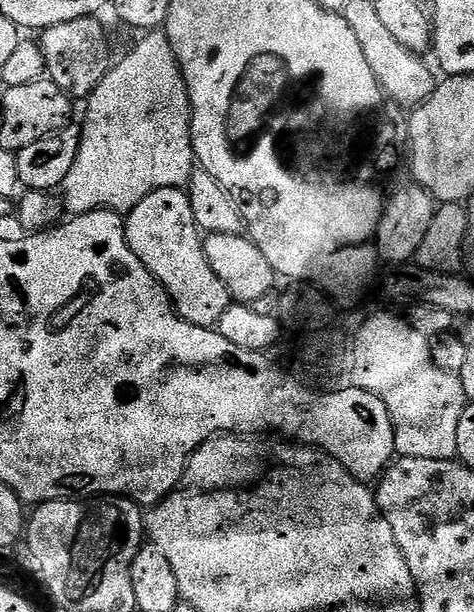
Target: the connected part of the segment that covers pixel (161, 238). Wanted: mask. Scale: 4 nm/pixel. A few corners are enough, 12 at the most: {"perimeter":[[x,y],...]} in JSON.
{"perimeter":[[182,188],[154,190],[125,223],[140,264],[188,324],[232,299],[208,264]]}

